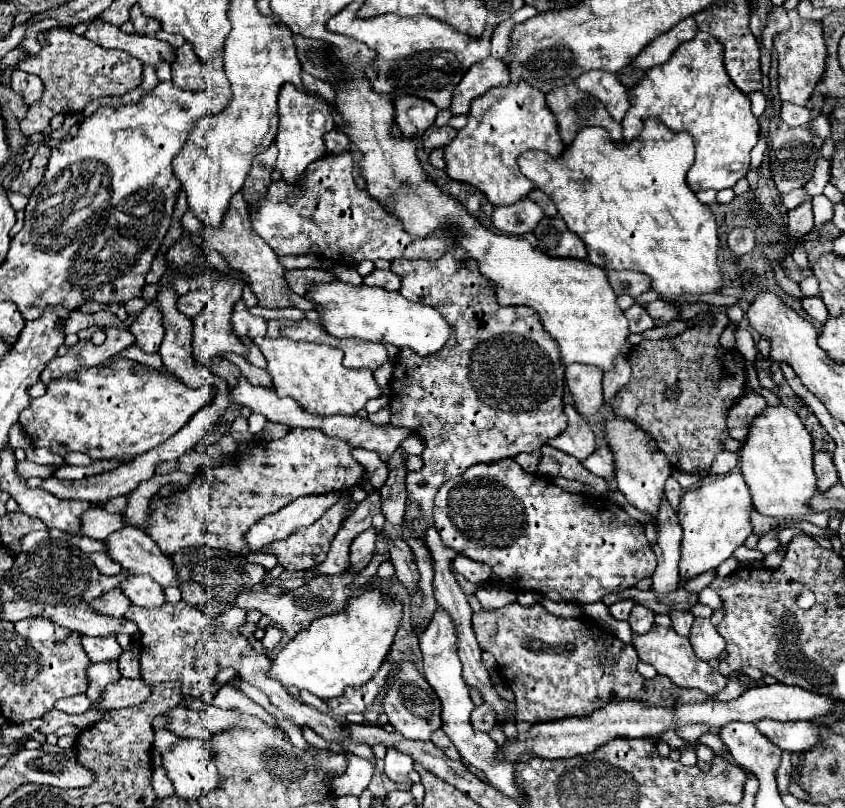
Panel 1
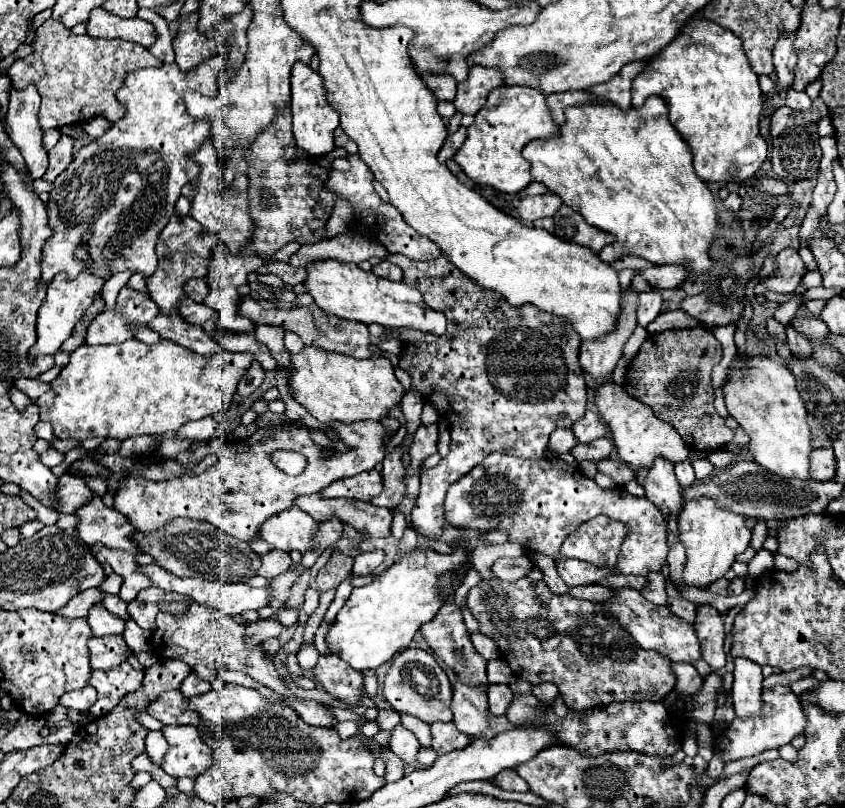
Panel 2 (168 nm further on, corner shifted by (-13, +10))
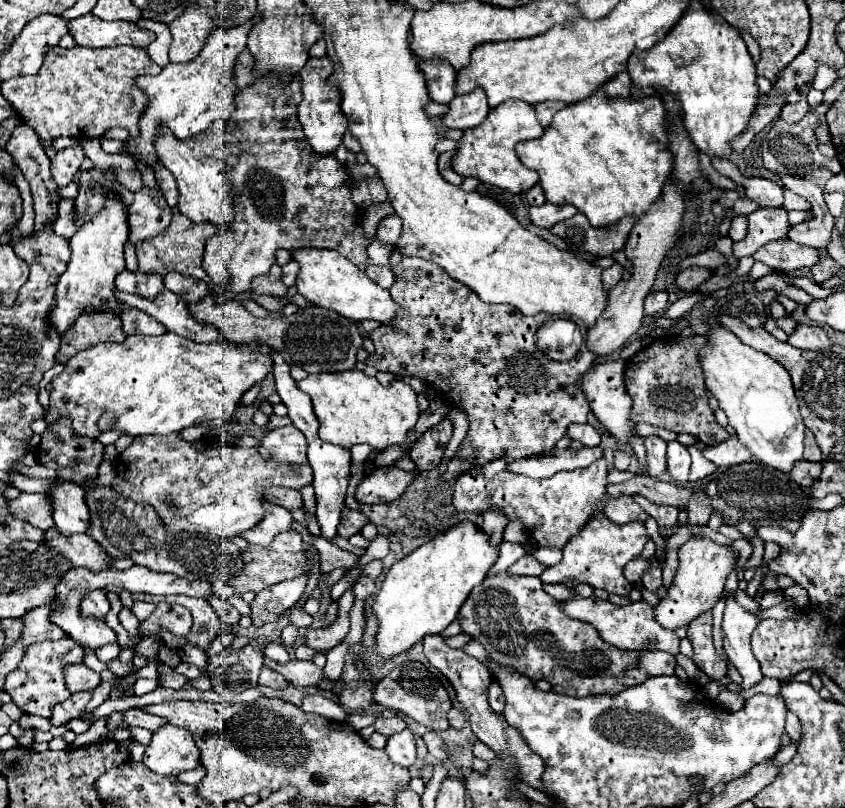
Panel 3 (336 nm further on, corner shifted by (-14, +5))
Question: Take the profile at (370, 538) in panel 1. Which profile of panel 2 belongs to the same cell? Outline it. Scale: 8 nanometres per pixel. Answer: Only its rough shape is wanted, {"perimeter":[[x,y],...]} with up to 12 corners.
{"perimeter":[[381,549],[359,553],[353,575],[371,575],[383,563]]}

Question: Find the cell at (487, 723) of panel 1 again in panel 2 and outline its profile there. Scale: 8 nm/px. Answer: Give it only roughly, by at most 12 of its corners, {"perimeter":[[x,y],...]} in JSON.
{"perimeter":[[489,685],[493,715],[505,715],[513,699],[509,685]]}

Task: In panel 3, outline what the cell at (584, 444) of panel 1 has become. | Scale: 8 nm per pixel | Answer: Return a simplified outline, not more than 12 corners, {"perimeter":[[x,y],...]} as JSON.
{"perimeter":[[590,424],[568,426],[568,436],[584,446],[598,446],[600,434]]}

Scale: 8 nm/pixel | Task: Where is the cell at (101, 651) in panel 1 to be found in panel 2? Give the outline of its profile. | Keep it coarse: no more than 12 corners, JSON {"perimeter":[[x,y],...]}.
{"perimeter":[[103,603],[91,607],[87,623],[95,637],[123,635],[125,621]]}

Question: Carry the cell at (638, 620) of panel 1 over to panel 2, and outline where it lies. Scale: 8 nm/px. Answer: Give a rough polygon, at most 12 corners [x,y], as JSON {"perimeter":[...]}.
{"perimeter":[[649,573],[641,589],[643,597],[655,605],[667,603],[665,577]]}

